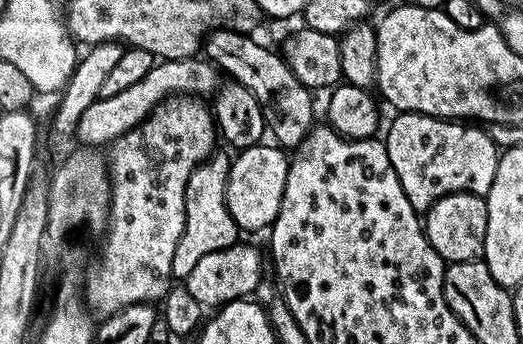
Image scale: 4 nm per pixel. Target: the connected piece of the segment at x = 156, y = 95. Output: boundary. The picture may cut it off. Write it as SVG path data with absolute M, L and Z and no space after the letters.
M204 57L154 62L151 73L147 73L143 81L130 85L128 89L123 89L123 93L115 93L115 97L100 97L84 110L82 117L79 118L76 142L94 149L104 148L123 133L140 127L143 120L153 111L156 103L169 95L209 97L216 92L218 86L219 72Z

